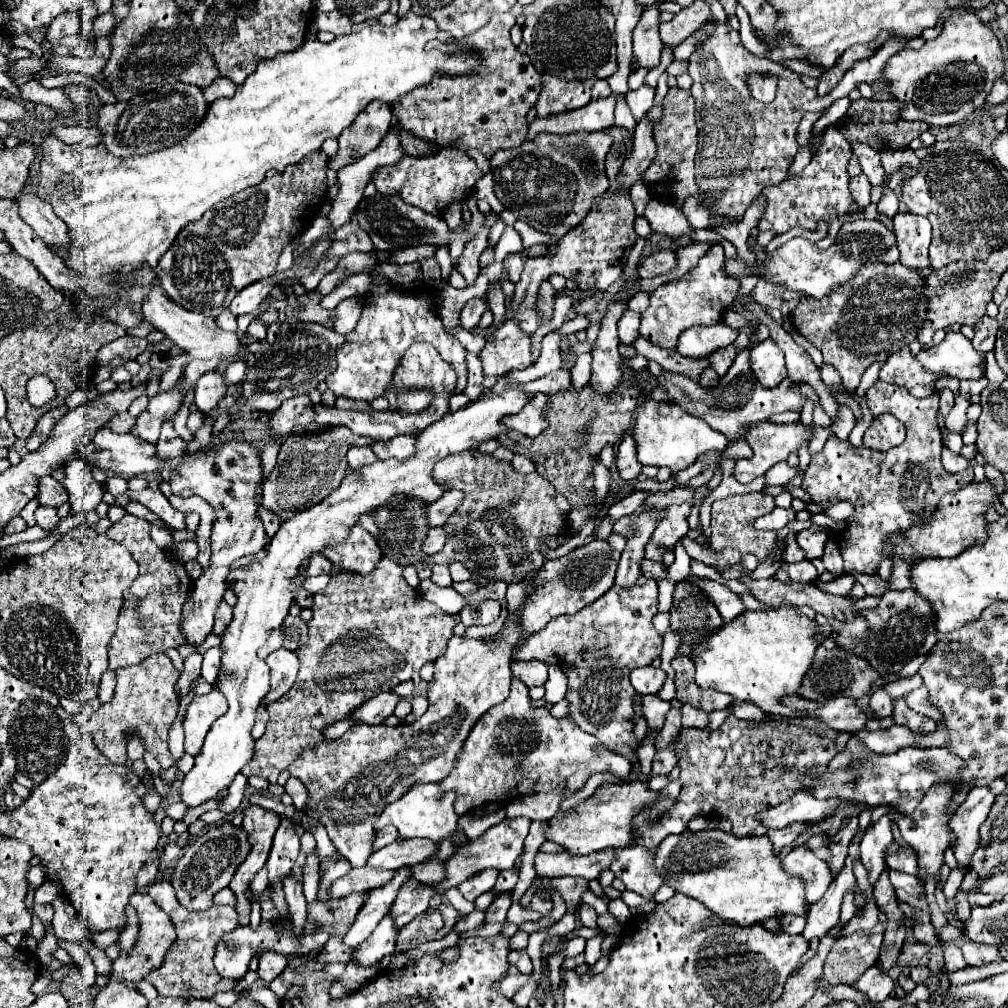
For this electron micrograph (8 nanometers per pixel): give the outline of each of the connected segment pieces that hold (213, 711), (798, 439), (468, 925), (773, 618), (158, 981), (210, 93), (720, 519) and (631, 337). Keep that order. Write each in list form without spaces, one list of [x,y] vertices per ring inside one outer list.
[[[213,689],[205,697],[195,697],[185,715],[185,753],[197,755],[201,751],[205,733],[209,731],[211,723],[227,711],[225,697]]]
[[[765,421],[761,425],[753,425],[745,439],[753,447],[753,457],[751,459],[741,459],[735,463],[735,479],[739,483],[751,483],[755,477],[761,477],[767,469],[771,469],[775,463],[785,461],[791,453],[797,453],[803,443],[809,443],[813,437],[813,425],[803,425],[803,423],[791,423],[791,425],[777,425],[771,421]]]
[[[473,910],[465,919],[460,920],[455,929],[458,932],[466,932],[472,929],[479,928],[480,924],[485,919],[486,911]]]
[[[781,605],[769,611],[745,611],[741,617],[733,619],[731,623],[725,623],[709,641],[697,645],[693,649],[693,663],[697,667],[695,683],[705,689],[717,689],[721,693],[733,695],[737,701],[749,701],[757,705],[767,715],[785,715],[785,717],[809,717],[811,711],[799,711],[791,709],[789,705],[783,705],[785,695],[797,695],[801,681],[805,673],[809,671],[815,651],[817,651],[817,629],[819,625],[813,619],[807,619],[805,615],[797,615],[795,607]]]
[[[169,881],[153,883],[151,887],[147,887],[147,893],[171,917],[171,921],[175,925],[175,931],[177,931],[177,939],[171,945],[171,949],[167,951],[167,957],[165,957],[163,965],[159,969],[155,969],[153,973],[149,973],[145,979],[159,991],[159,995],[165,995],[165,997],[209,999],[211,995],[215,995],[219,991],[231,991],[235,987],[235,981],[233,979],[223,979],[217,973],[217,969],[213,965],[213,957],[215,957],[217,943],[229,931],[233,931],[239,925],[235,907],[231,907],[231,905],[213,905],[211,909],[205,909],[201,913],[189,911],[175,899],[173,887],[169,885]]]
[[[217,77],[213,81],[213,85],[209,89],[205,89],[205,99],[209,103],[213,103],[215,99],[221,99],[221,97],[233,97],[235,91],[237,91],[237,87],[233,81],[229,81],[225,77]]]
[[[749,493],[749,495],[731,495],[727,499],[715,501],[713,503],[713,535],[709,539],[709,547],[713,551],[723,551],[727,547],[731,549],[739,549],[741,555],[755,555],[759,559],[759,563],[763,563],[771,551],[775,549],[775,539],[777,539],[777,531],[759,531],[753,527],[755,519],[771,513],[775,509],[775,501],[771,495],[767,493]]]
[[[629,309],[619,321],[619,339],[623,345],[633,345],[637,335],[639,335],[639,313],[633,313]]]

